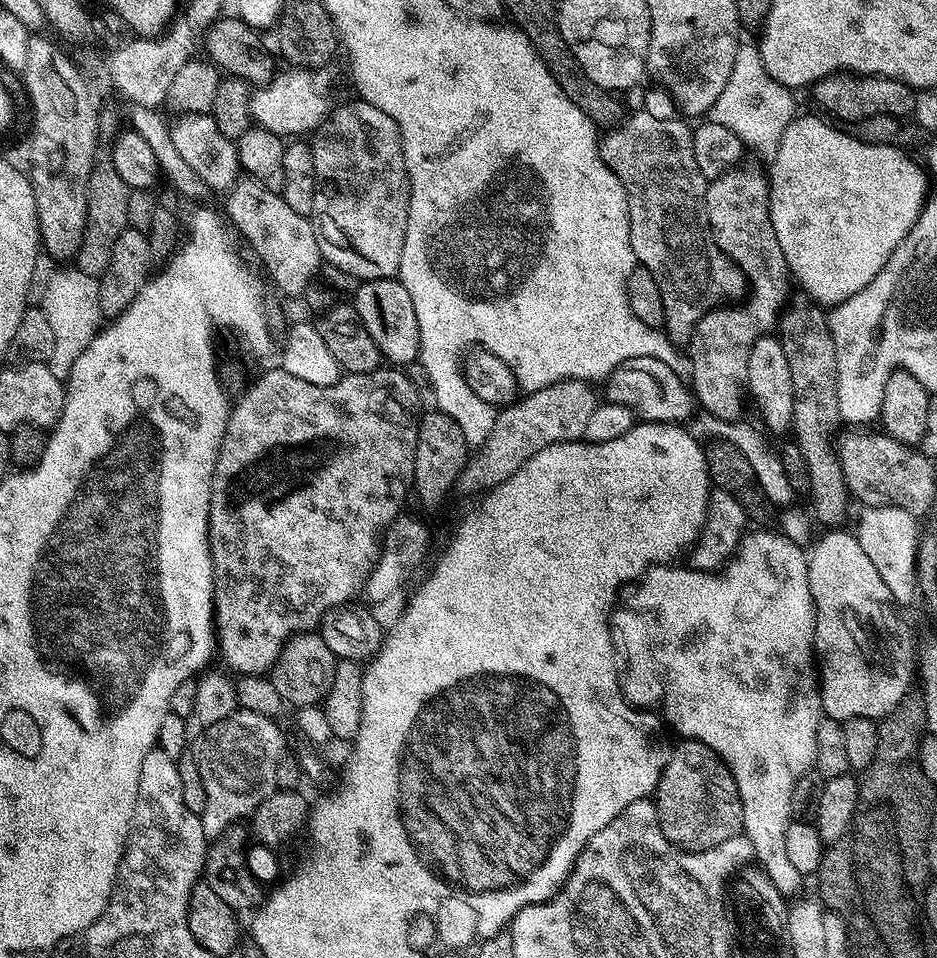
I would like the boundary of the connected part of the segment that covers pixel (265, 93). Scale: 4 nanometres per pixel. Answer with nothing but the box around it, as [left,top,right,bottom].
[252,66,334,138]

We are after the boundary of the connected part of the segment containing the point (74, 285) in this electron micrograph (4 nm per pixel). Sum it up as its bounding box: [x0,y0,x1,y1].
[42,266,102,381]

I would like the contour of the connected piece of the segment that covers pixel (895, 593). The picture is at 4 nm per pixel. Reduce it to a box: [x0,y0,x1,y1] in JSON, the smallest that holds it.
[854,504,918,605]

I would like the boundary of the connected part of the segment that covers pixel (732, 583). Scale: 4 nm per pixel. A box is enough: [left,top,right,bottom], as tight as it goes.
[638,530,822,898]

